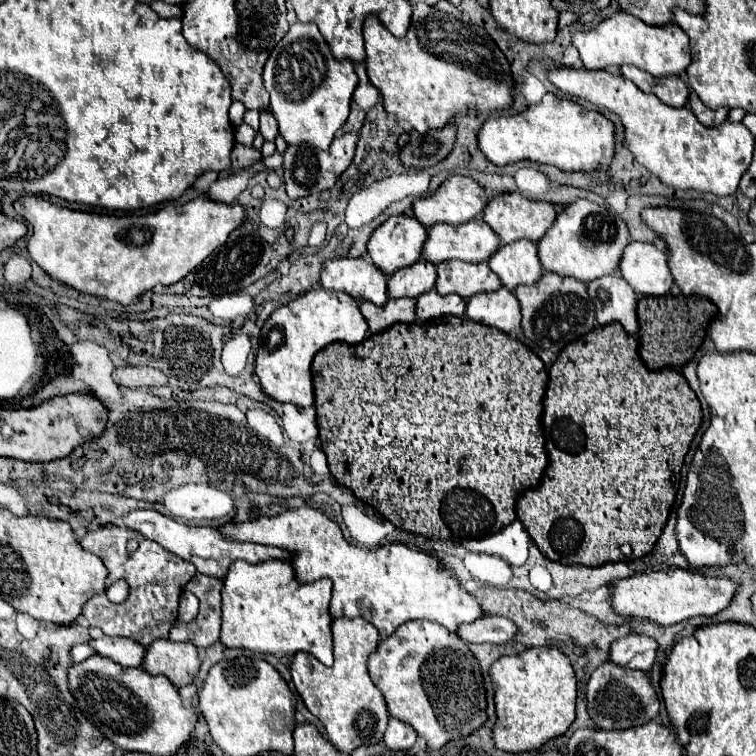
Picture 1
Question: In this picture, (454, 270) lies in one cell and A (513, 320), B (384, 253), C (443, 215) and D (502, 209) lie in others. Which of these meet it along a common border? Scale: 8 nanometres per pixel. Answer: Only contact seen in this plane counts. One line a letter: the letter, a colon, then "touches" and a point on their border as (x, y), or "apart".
A: touches (484, 291)
B: apart
C: apart
D: apart

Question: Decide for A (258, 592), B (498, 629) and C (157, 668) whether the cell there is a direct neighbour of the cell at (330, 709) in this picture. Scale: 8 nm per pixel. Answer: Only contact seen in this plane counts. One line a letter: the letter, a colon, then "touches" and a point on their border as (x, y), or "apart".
A: touches (315, 656)
B: apart
C: apart

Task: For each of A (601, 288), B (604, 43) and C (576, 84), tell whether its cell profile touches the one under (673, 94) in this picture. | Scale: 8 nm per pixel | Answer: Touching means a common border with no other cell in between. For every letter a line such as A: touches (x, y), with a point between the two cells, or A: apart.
A: apart
B: touches (648, 72)
C: touches (650, 92)

